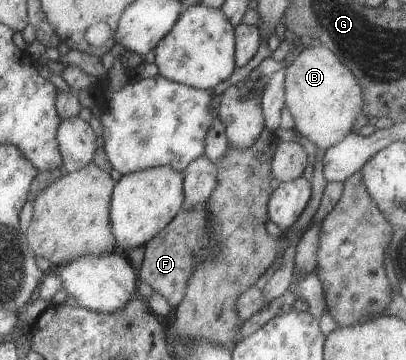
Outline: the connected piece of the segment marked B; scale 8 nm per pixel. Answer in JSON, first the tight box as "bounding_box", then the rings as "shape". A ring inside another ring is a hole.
{"bounding_box":[285,43,364,150],"shape":[[[303,43],[302,52],[286,69],[285,106],[292,114],[295,129],[320,149],[327,150],[352,133],[364,107],[364,95],[352,71],[321,43]]]}

